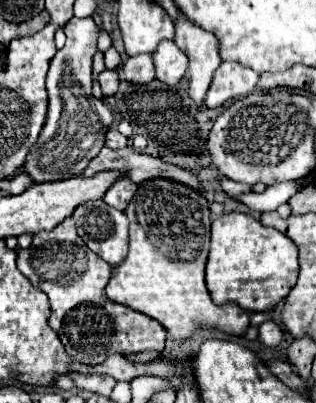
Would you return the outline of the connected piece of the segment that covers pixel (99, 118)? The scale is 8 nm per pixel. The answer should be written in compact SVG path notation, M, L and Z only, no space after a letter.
M72 18L66 26L66 44L56 52L46 76L48 90L48 122L32 146L24 170L36 182L66 180L78 176L88 162L102 150L112 112L92 96L92 56L100 28L92 18Z

